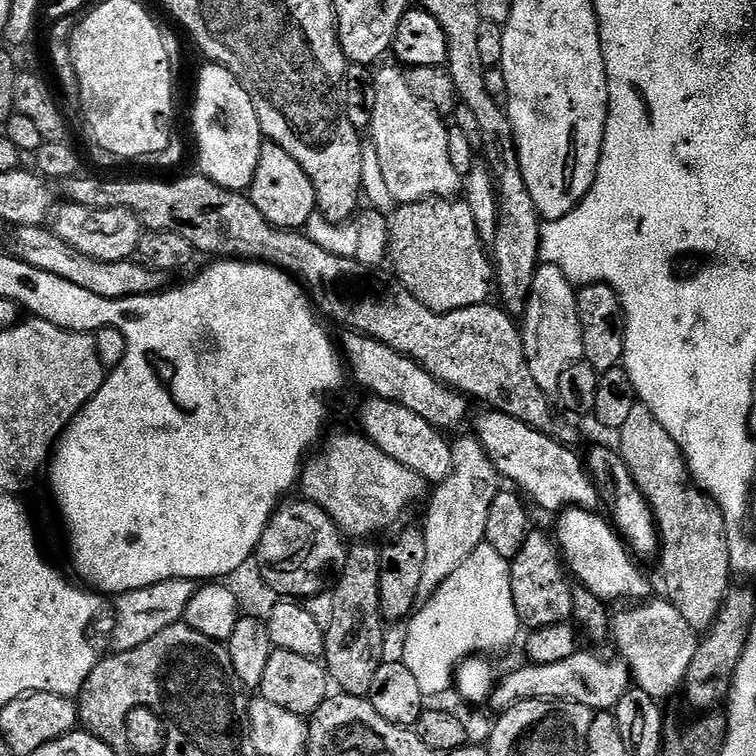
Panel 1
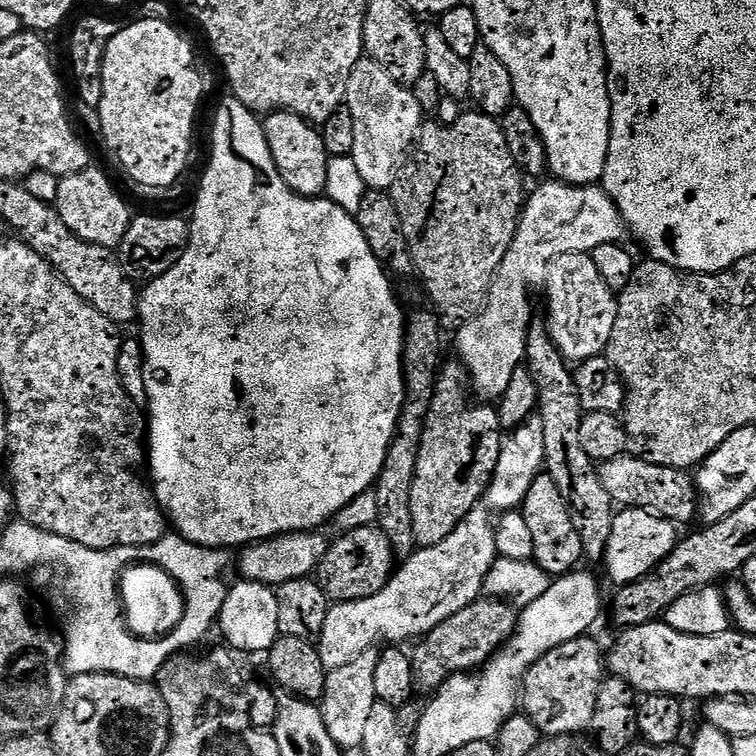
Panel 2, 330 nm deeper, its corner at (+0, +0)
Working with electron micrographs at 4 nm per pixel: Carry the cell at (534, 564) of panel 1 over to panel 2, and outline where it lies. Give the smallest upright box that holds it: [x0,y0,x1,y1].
[522,474,585,577]

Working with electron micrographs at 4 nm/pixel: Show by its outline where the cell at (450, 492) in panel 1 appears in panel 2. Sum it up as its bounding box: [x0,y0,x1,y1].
[319,650,380,749]

